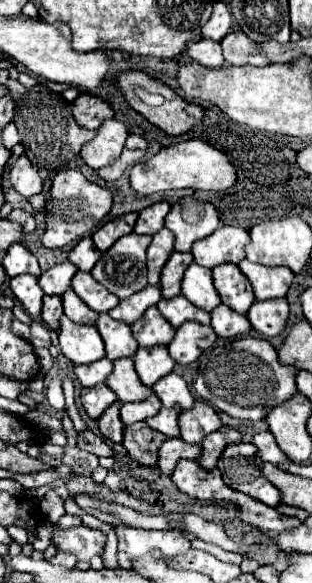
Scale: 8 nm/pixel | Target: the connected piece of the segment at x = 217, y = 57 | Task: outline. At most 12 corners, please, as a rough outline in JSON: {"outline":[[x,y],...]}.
{"outline":[[217,41],[189,43],[187,57],[203,67],[223,67]]}

